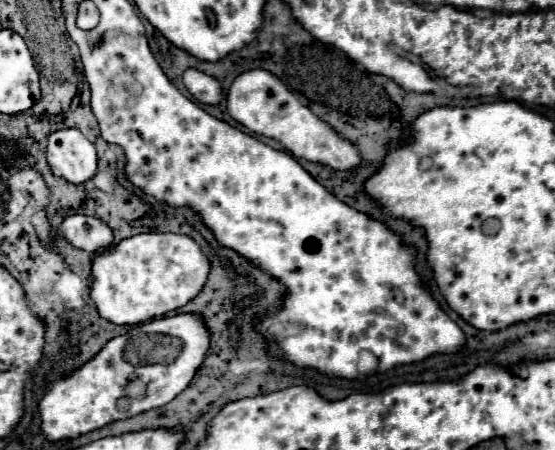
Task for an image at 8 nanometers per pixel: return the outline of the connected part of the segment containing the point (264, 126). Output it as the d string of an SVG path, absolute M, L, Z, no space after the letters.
M247 70L235 78L227 92L229 114L255 134L281 142L295 158L303 158L331 170L351 170L361 164L358 148L339 136L333 128L317 118L307 106L287 90L287 86L267 70Z

